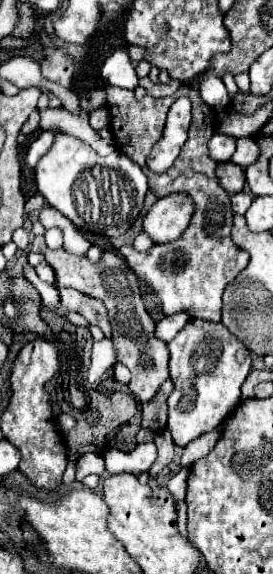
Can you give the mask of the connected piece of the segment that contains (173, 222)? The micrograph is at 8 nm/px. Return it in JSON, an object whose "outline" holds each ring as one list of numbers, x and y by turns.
{"outline":[[171,194,157,200,143,218,143,232,149,234,153,244,177,240,191,220,191,198,185,194]]}

